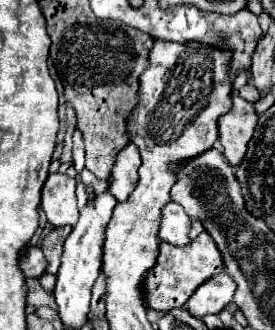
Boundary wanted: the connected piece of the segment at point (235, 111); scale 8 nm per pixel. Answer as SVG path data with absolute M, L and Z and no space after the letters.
M233 96L233 108L219 118L219 140L223 144L223 156L231 166L237 166L247 152L247 144L253 138L257 126L257 110L253 102Z

